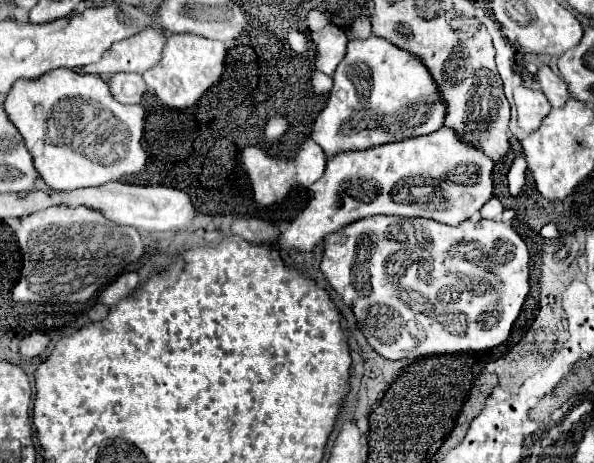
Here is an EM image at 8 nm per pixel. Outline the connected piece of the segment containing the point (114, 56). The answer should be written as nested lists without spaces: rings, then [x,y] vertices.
[[[145,25],[141,27],[139,33],[125,39],[127,45],[123,41],[113,43],[99,63],[86,65],[81,72],[103,75],[103,77],[119,73],[119,71],[145,73],[147,69],[157,65],[157,61],[161,61],[165,41],[167,41],[165,31]]]

